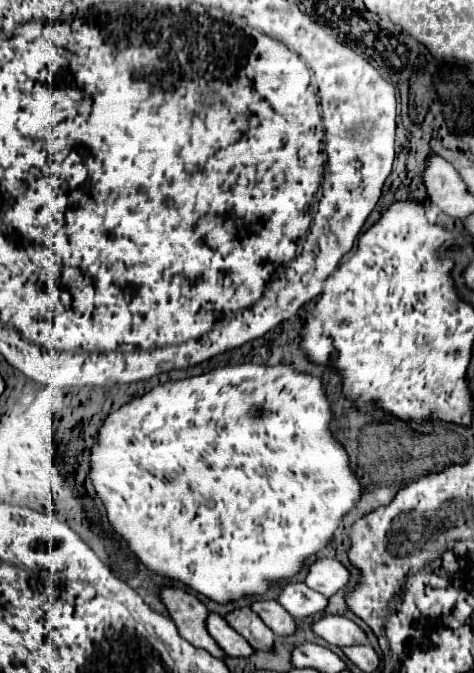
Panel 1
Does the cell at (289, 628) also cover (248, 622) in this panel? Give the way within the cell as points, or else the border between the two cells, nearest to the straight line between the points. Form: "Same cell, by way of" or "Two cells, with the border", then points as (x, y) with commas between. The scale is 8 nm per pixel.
Two cells, with the border (249, 606), (276, 634), (276, 637)

